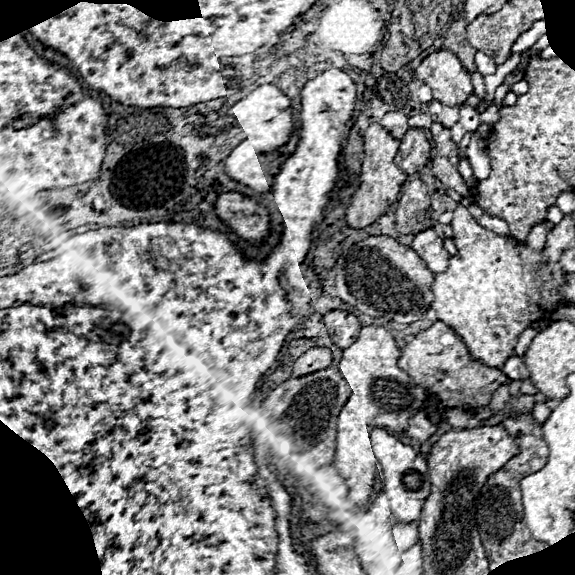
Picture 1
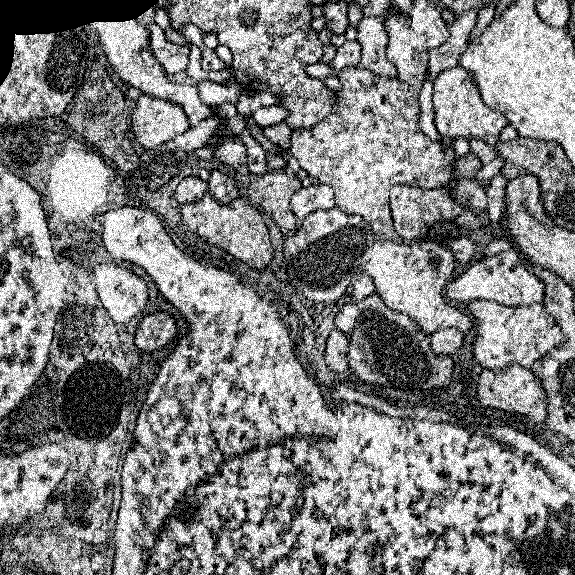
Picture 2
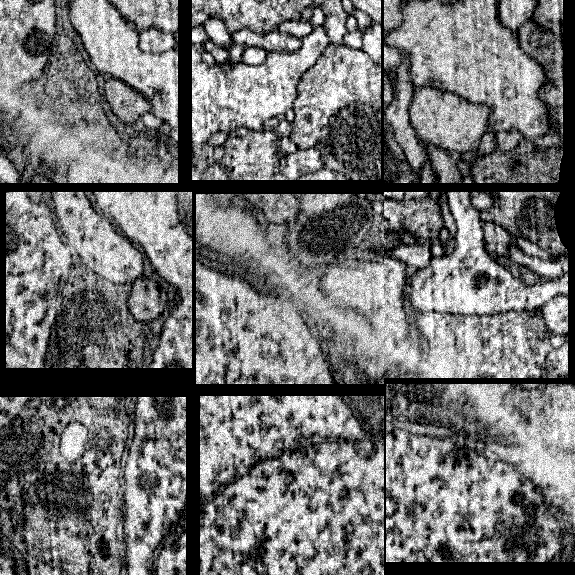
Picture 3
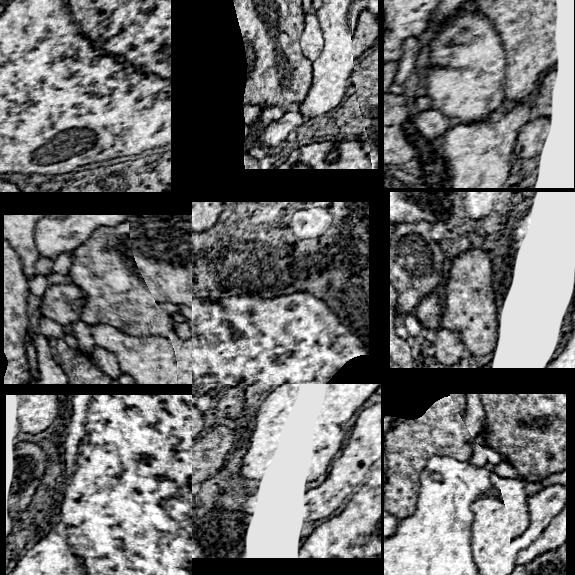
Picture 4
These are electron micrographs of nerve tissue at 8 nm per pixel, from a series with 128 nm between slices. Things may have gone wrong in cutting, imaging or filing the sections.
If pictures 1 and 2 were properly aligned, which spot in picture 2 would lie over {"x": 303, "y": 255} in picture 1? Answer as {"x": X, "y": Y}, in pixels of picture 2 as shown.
{"x": 268, "y": 310}

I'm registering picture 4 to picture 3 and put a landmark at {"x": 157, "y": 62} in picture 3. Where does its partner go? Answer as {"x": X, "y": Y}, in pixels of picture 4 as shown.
{"x": 325, "y": 39}

